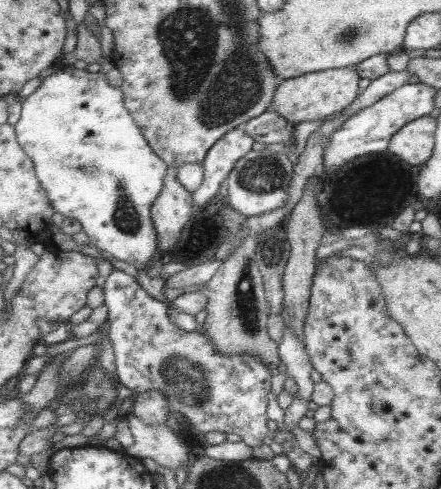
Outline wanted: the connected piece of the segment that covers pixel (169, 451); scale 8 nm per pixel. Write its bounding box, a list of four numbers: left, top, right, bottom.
[125,412,192,472]

